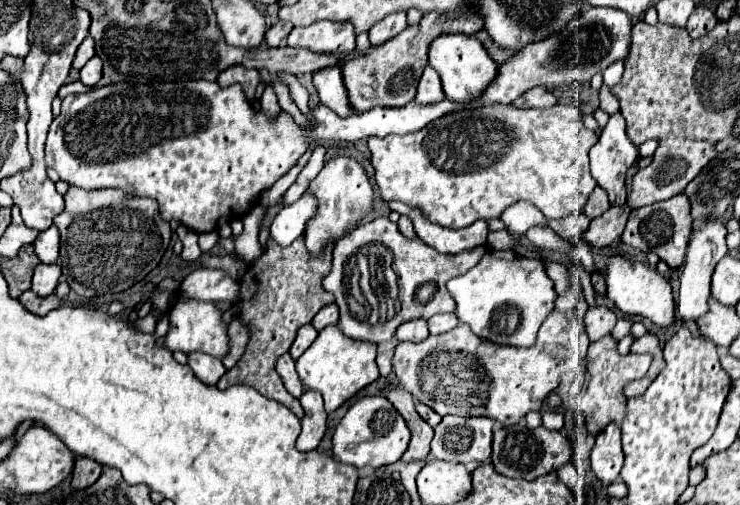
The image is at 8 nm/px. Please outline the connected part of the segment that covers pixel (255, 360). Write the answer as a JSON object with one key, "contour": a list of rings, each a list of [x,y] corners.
{"contour":[[[269,238],[263,256],[255,264],[251,264],[245,276],[241,278],[241,296],[237,300],[239,316],[245,316],[245,320],[249,322],[251,340],[237,366],[223,374],[223,378],[217,382],[217,388],[225,390],[233,384],[253,386],[263,396],[287,406],[297,418],[303,418],[303,408],[299,400],[291,396],[283,386],[283,380],[275,370],[275,362],[279,356],[289,352],[297,330],[309,324],[323,306],[335,300],[333,294],[329,294],[321,286],[321,280],[329,274],[329,270],[331,270],[329,248],[323,252],[321,258],[313,258],[305,250],[303,238],[297,238],[287,248],[281,248],[273,238]]]}

